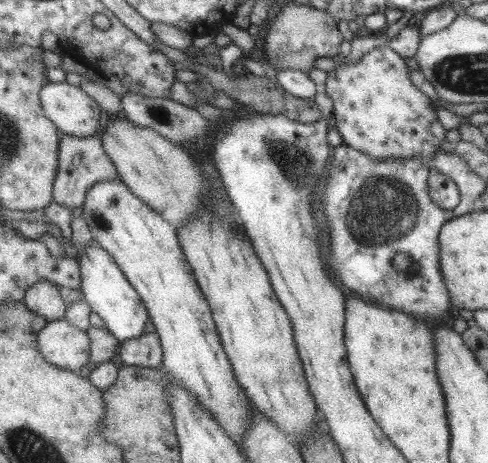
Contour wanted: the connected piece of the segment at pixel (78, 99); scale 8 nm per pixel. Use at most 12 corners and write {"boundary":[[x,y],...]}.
{"boundary":[[44,83],[39,101],[60,134],[98,134],[104,112],[80,87]]}

